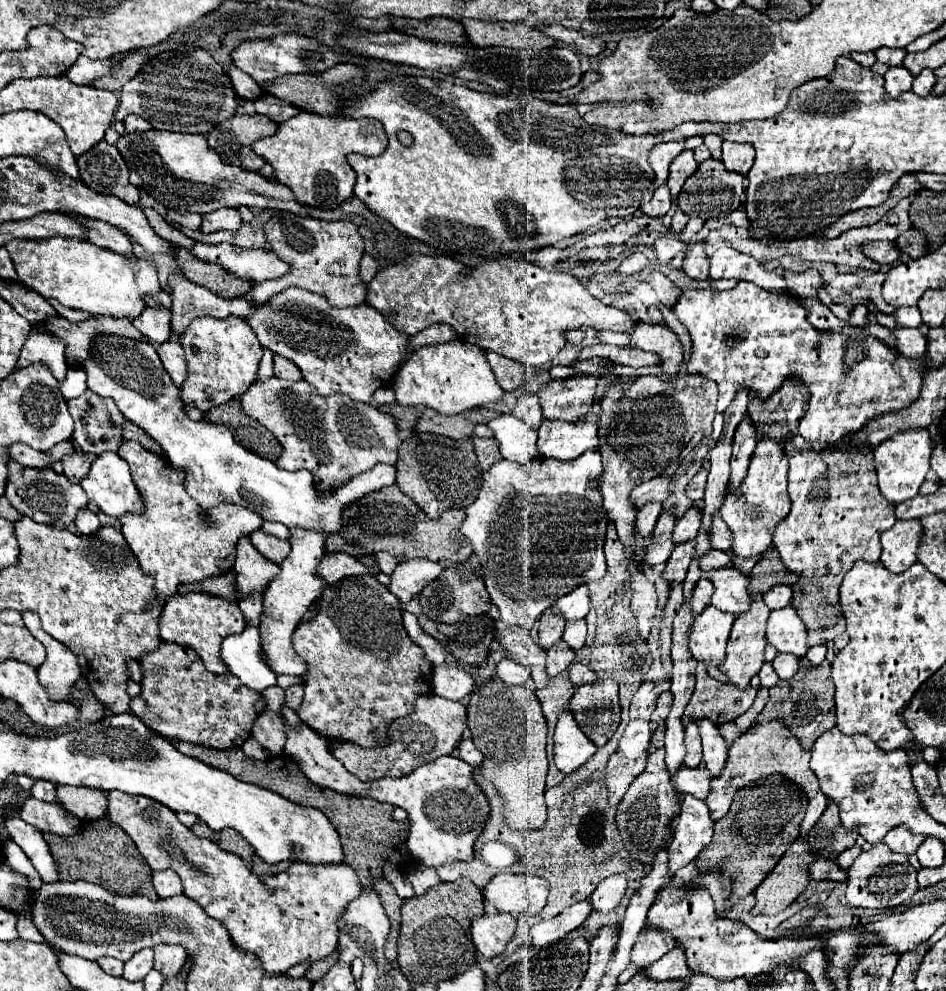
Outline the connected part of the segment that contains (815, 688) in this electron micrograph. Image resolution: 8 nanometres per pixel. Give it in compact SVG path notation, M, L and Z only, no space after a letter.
M824 661L818 667L802 665L790 681L780 681L770 689L768 703L758 715L756 723L782 719L798 739L818 739L836 725L834 717L834 683L830 679L830 663Z

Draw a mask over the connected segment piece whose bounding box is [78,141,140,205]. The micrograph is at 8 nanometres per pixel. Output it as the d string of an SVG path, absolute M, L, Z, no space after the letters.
M100 141L78 157L80 181L102 195L114 195L128 205L138 205L138 189L128 181L124 159L114 145Z

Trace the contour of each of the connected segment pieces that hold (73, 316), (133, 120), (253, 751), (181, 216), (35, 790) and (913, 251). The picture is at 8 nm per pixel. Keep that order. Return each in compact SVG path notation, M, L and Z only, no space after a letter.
M62 307L62 311L58 311L66 321L70 321L70 323L82 323L82 321L86 321L86 319L92 319L92 315L88 315L88 313L82 313L82 311L74 311L74 309L66 309L66 307Z
M128 115L128 117L124 119L124 125L126 125L126 131L128 131L128 133L136 133L136 131L150 131L150 129L152 129L152 125L150 125L146 119L138 117L138 115Z
M248 737L246 739L246 743L242 745L242 751L246 753L246 757L250 757L250 759L268 759L270 757L270 751L266 751L254 737Z
M170 211L168 219L182 227L188 227L188 229L198 229L200 221L202 221L202 217L198 213L178 213L178 211Z
M34 783L32 787L32 797L40 799L40 801L46 801L46 803L58 803L56 799L56 787L52 783Z
M910 229L910 231L902 233L902 235L896 239L896 245L898 245L898 249L900 249L902 253L910 255L912 259L926 255L926 247L928 247L924 233L918 231L918 229Z

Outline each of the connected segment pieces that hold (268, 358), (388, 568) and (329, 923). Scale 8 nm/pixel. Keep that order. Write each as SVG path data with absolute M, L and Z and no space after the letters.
M264 351L264 357L260 361L260 369L258 369L258 381L260 379L270 379L274 373L272 373L272 359L274 359L274 353L272 351Z
M376 553L374 557L378 559L378 567L380 567L380 571L386 573L386 575L392 575L394 567L396 567L398 563L404 561L404 559L400 559L400 557L396 557L396 555L390 555L390 553Z
M108 791L108 801L110 801L110 803L108 803L108 813L106 813L108 819L110 819L112 823L120 825L120 827L132 837L132 841L136 843L138 851L144 855L144 859L146 859L146 863L152 867L152 871L162 871L162 869L172 869L172 871L176 871L176 873L180 875L180 879L182 879L184 895L190 897L190 899L194 899L194 901L206 911L206 915L218 919L218 921L228 929L228 933L230 933L230 937L232 937L232 941L234 941L236 947L246 949L246 951L258 955L258 959L262 959L262 968L267 975L286 973L294 965L304 961L310 961L310 963L317 962L320 959L324 959L326 955L330 955L330 953L336 949L336 945L338 945L338 919L346 913L348 903L350 903L352 899L356 899L356 897L360 895L360 891L362 891L360 877L356 875L356 871L354 871L352 867L348 867L348 865L344 865L344 863L338 863L338 865L334 865L334 863L332 863L332 865L322 865L322 863L320 863L320 865L312 865L312 863L292 863L292 865L288 867L288 871L278 873L278 875L254 875L254 873L246 867L246 863L244 863L242 859L238 859L238 855L230 855L230 853L222 851L218 845L210 843L210 839L200 839L200 837L196 837L188 827L184 827L184 825L176 819L176 813L174 813L174 811L162 807L160 803L156 803L156 801L152 801L152 799L146 799L146 797L140 797L140 795L126 795L126 793L118 793L118 791Z

